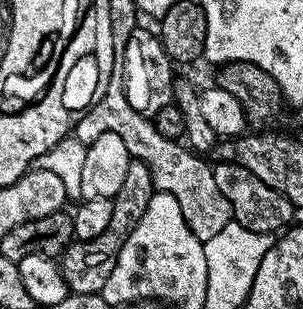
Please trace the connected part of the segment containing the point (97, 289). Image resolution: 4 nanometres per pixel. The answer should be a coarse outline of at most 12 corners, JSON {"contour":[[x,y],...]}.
{"contour":[[130,160],[111,223],[74,240],[59,264],[74,293],[100,293],[143,219],[153,177]]}

